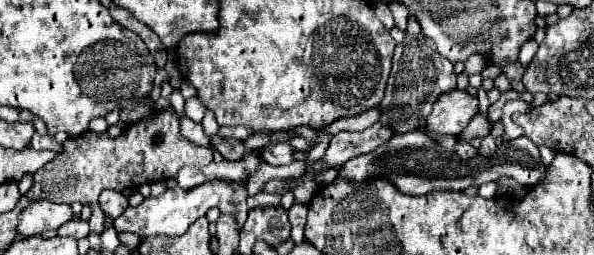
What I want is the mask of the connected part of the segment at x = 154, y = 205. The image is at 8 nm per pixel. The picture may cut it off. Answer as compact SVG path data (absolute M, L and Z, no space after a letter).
M215 180L207 184L199 184L191 190L181 190L179 186L167 188L159 196L149 196L145 198L139 206L127 208L119 218L113 220L113 226L117 232L135 232L141 238L153 236L153 234L165 234L165 236L181 236L187 232L189 224L193 224L197 218L205 216L209 208L219 208L223 214L235 214L239 226L247 220L247 190L245 190L245 180L239 180L239 184L227 184L227 180Z

